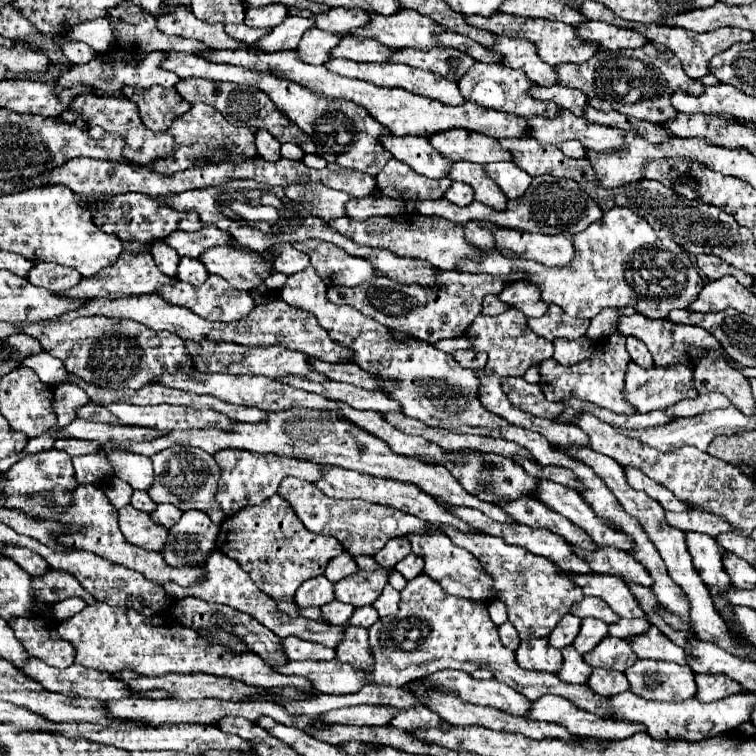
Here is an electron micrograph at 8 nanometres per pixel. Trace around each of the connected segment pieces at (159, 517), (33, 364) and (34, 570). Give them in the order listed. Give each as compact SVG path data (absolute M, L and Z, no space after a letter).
M159 504L157 510L151 514L151 520L155 524L161 524L161 526L167 526L171 528L179 518L181 518L181 510L177 510L173 504Z
M39 352L37 356L29 356L21 362L21 366L31 368L45 384L55 384L55 382L61 382L67 378L67 372L65 372L65 366L61 364L61 360L49 356L49 352Z
M5 546L5 556L15 560L25 572L29 572L31 576L41 576L49 570L49 566L45 564L45 560L35 554L33 550L27 550L27 548L17 548L17 546Z

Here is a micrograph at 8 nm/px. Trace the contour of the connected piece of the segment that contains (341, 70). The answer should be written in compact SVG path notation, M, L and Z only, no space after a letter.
M335 58L335 60L329 60L325 62L325 68L335 72L335 74L341 74L341 76L347 76L347 78L361 78L361 80L367 80L367 82L373 82L377 86L397 86L397 88L405 88L413 94L419 94L419 96L425 96L425 98L433 98L433 100L439 100L443 104L451 104L451 106L457 106L457 104L463 104L465 98L461 96L459 88L455 82L451 80L445 80L443 76L437 76L433 72L423 72L419 68L413 68L413 66L407 66L407 64L393 64L393 62L381 62L381 64L359 64L359 62L353 62L353 60L345 60L345 58Z

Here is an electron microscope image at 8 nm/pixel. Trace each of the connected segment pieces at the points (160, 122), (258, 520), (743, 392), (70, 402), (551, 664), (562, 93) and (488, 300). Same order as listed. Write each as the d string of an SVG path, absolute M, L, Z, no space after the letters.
M125 86L123 96L137 102L141 120L149 130L167 130L169 124L183 116L191 104L179 96L175 88L163 88L163 86L151 86L147 90Z
M279 494L257 506L241 508L237 514L225 518L218 536L223 538L217 540L217 550L223 550L225 556L243 566L257 588L273 600L293 600L295 590L305 580L323 574L329 560L343 552L337 538L309 532L289 502Z
M705 356L695 368L695 388L699 394L723 392L741 412L755 412L755 400L749 380L733 370L723 358Z
M59 384L55 388L55 400L53 400L53 410L57 414L57 424L53 428L53 432L57 432L57 428L71 424L77 418L77 408L81 408L81 404L89 402L87 394L73 384Z
M547 638L523 640L515 654L517 654L519 666L525 670L557 674L561 670L561 664L563 664L561 650L553 648Z
M535 86L531 88L533 96L537 96L537 100L551 100L555 102L559 108L565 108L569 112L573 112L575 116L583 116L583 108L587 104L587 98L581 90L573 90L573 88L565 88L565 86L549 86L549 88L541 88Z
M487 294L485 298L483 298L483 314L485 316L497 316L497 314L501 314L501 312L505 312L509 306L505 304L505 302L501 302L497 296L493 296L493 294Z

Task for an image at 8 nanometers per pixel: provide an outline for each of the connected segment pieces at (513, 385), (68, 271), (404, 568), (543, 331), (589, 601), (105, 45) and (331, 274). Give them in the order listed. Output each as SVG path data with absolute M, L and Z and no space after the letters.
M525 378L503 380L501 388L505 388L505 396L509 396L509 402L515 408L521 408L537 418L553 420L553 416L561 416L561 412L565 412L565 402L545 400L539 384L529 384Z
M37 262L27 278L31 284L35 286L43 286L47 290L67 290L73 288L75 284L79 284L81 274L73 268L65 268L61 264L53 264L53 262Z
M411 552L407 558L403 558L401 562L397 562L395 570L401 572L407 580L413 580L415 576L419 576L423 572L423 560Z
M549 306L545 316L529 318L529 328L537 336L547 338L547 340L555 340L555 338L577 340L577 338L585 336L585 332L589 328L589 320L571 318L559 306Z
M585 596L581 602L573 604L571 614L579 616L579 618L599 618L607 624L613 624L619 620L619 616L615 612L611 612L611 608L603 600L597 600L593 596Z
M93 20L93 22L79 24L77 28L69 30L67 38L89 44L97 54L111 50L111 46L115 44L113 32L109 28L109 20Z
M305 240L293 242L293 248L305 252L311 258L313 268L317 270L319 278L327 284L341 284L341 286L357 286L361 282L373 280L373 266L357 256L349 256L341 248L325 240Z

